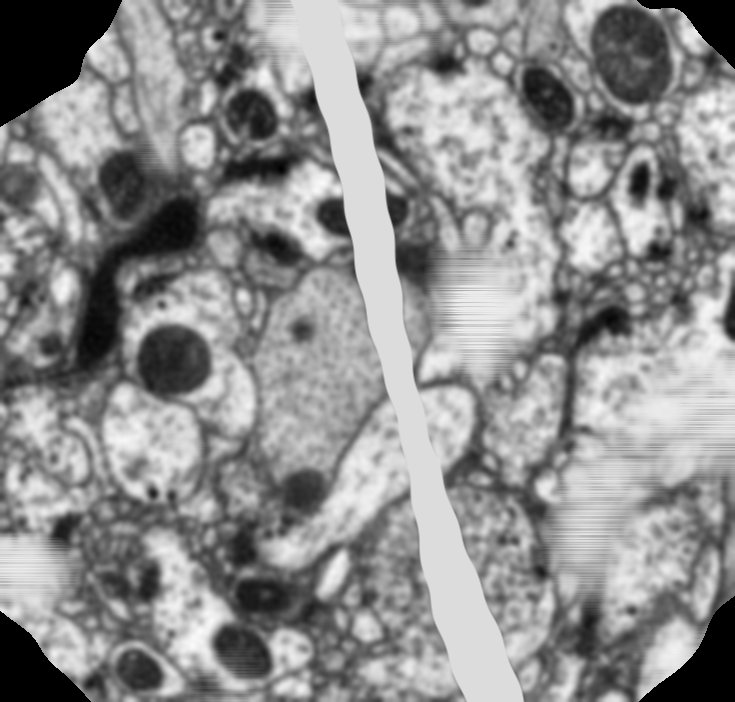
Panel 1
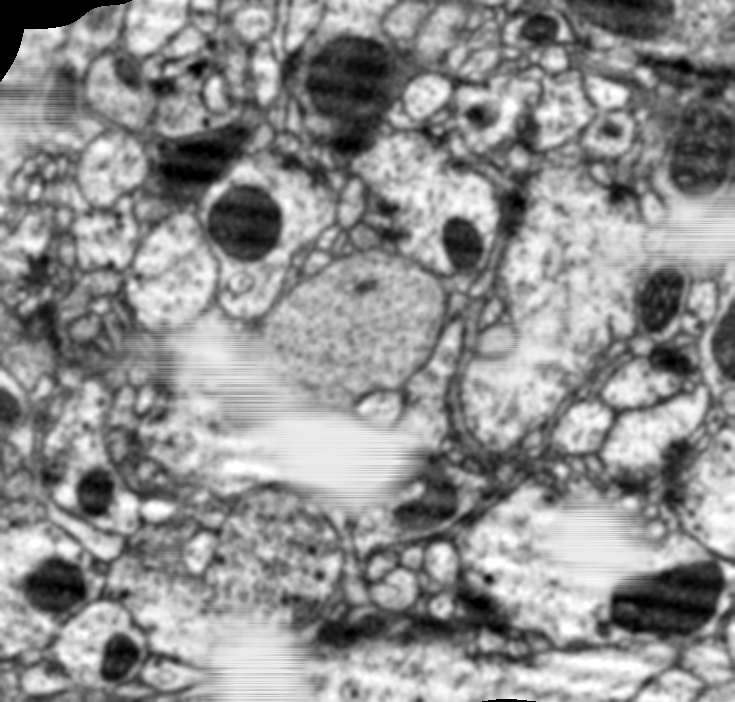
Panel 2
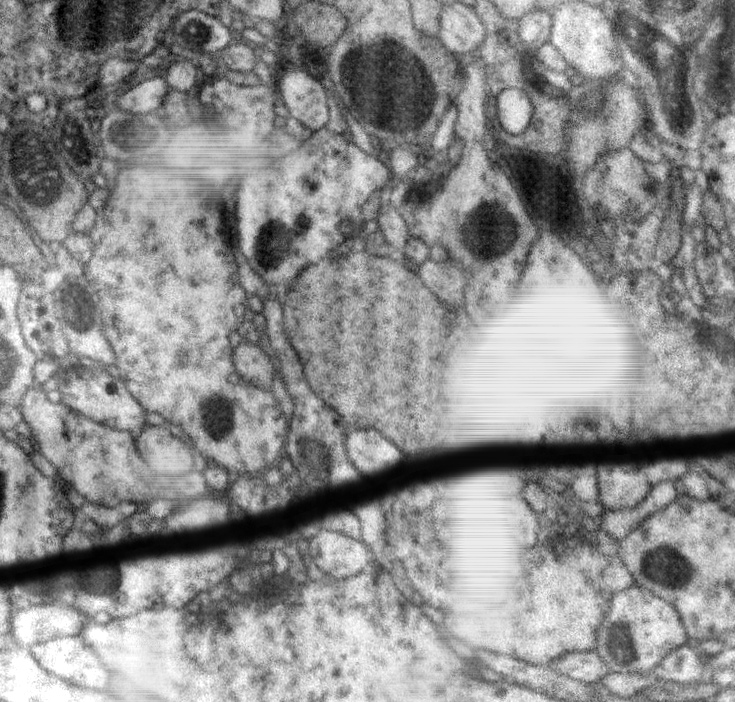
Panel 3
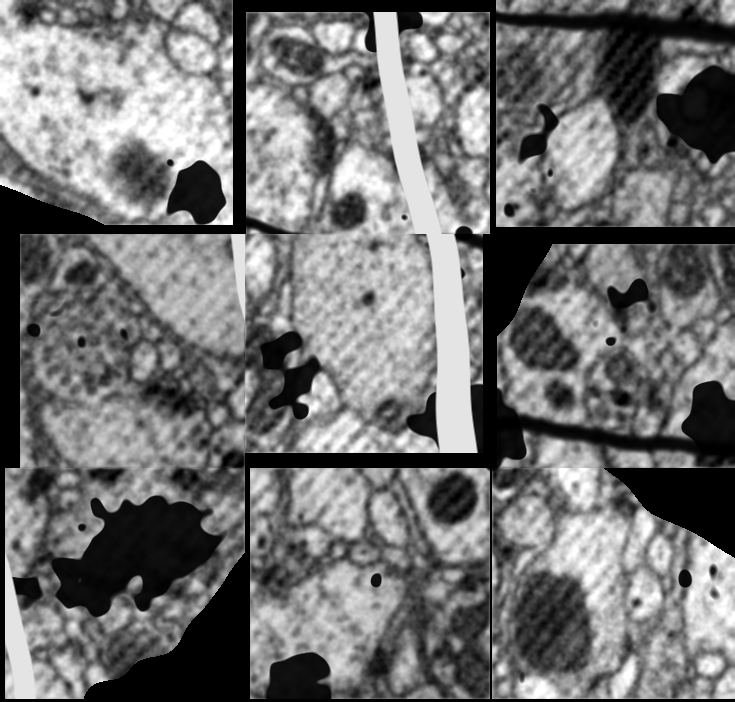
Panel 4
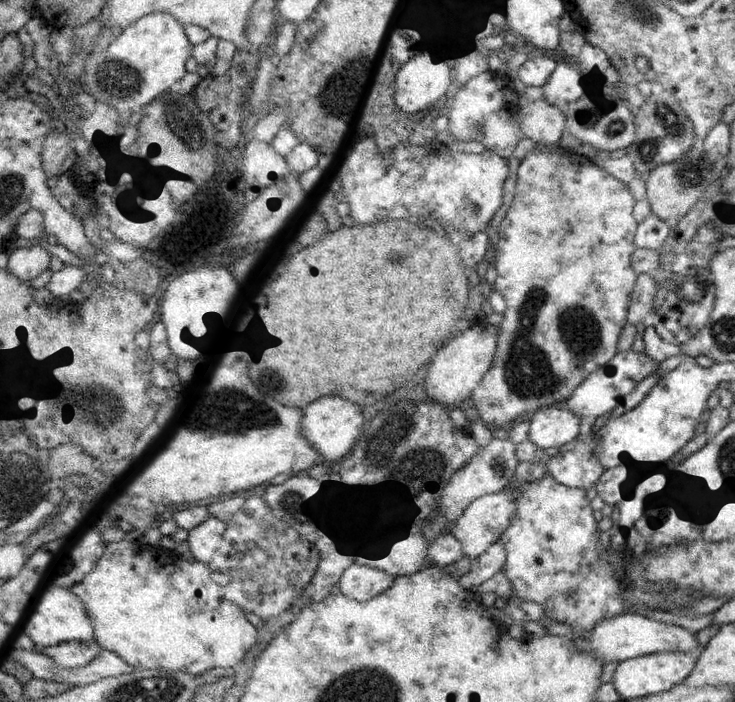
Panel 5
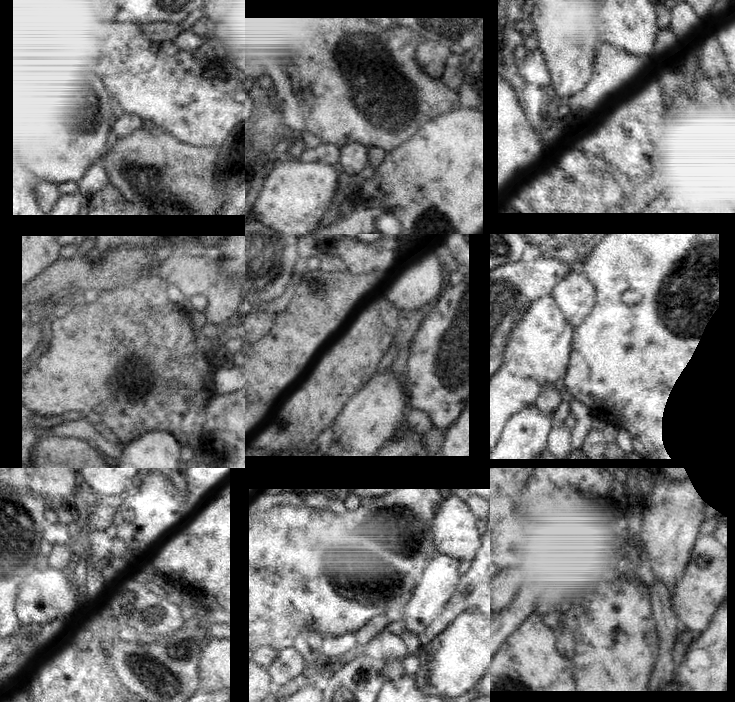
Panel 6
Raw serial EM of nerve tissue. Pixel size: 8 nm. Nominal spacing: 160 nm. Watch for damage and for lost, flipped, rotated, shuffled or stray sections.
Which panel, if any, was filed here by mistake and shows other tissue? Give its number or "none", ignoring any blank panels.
none

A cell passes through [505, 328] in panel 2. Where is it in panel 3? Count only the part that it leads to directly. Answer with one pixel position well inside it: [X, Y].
[249, 363]

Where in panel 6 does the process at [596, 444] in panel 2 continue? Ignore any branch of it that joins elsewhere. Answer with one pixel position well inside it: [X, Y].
[455, 532]

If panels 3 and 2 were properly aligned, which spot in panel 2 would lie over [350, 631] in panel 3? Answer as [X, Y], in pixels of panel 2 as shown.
[379, 658]

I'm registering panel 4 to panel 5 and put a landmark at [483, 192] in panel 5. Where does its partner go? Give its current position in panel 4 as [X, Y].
[344, 179]

